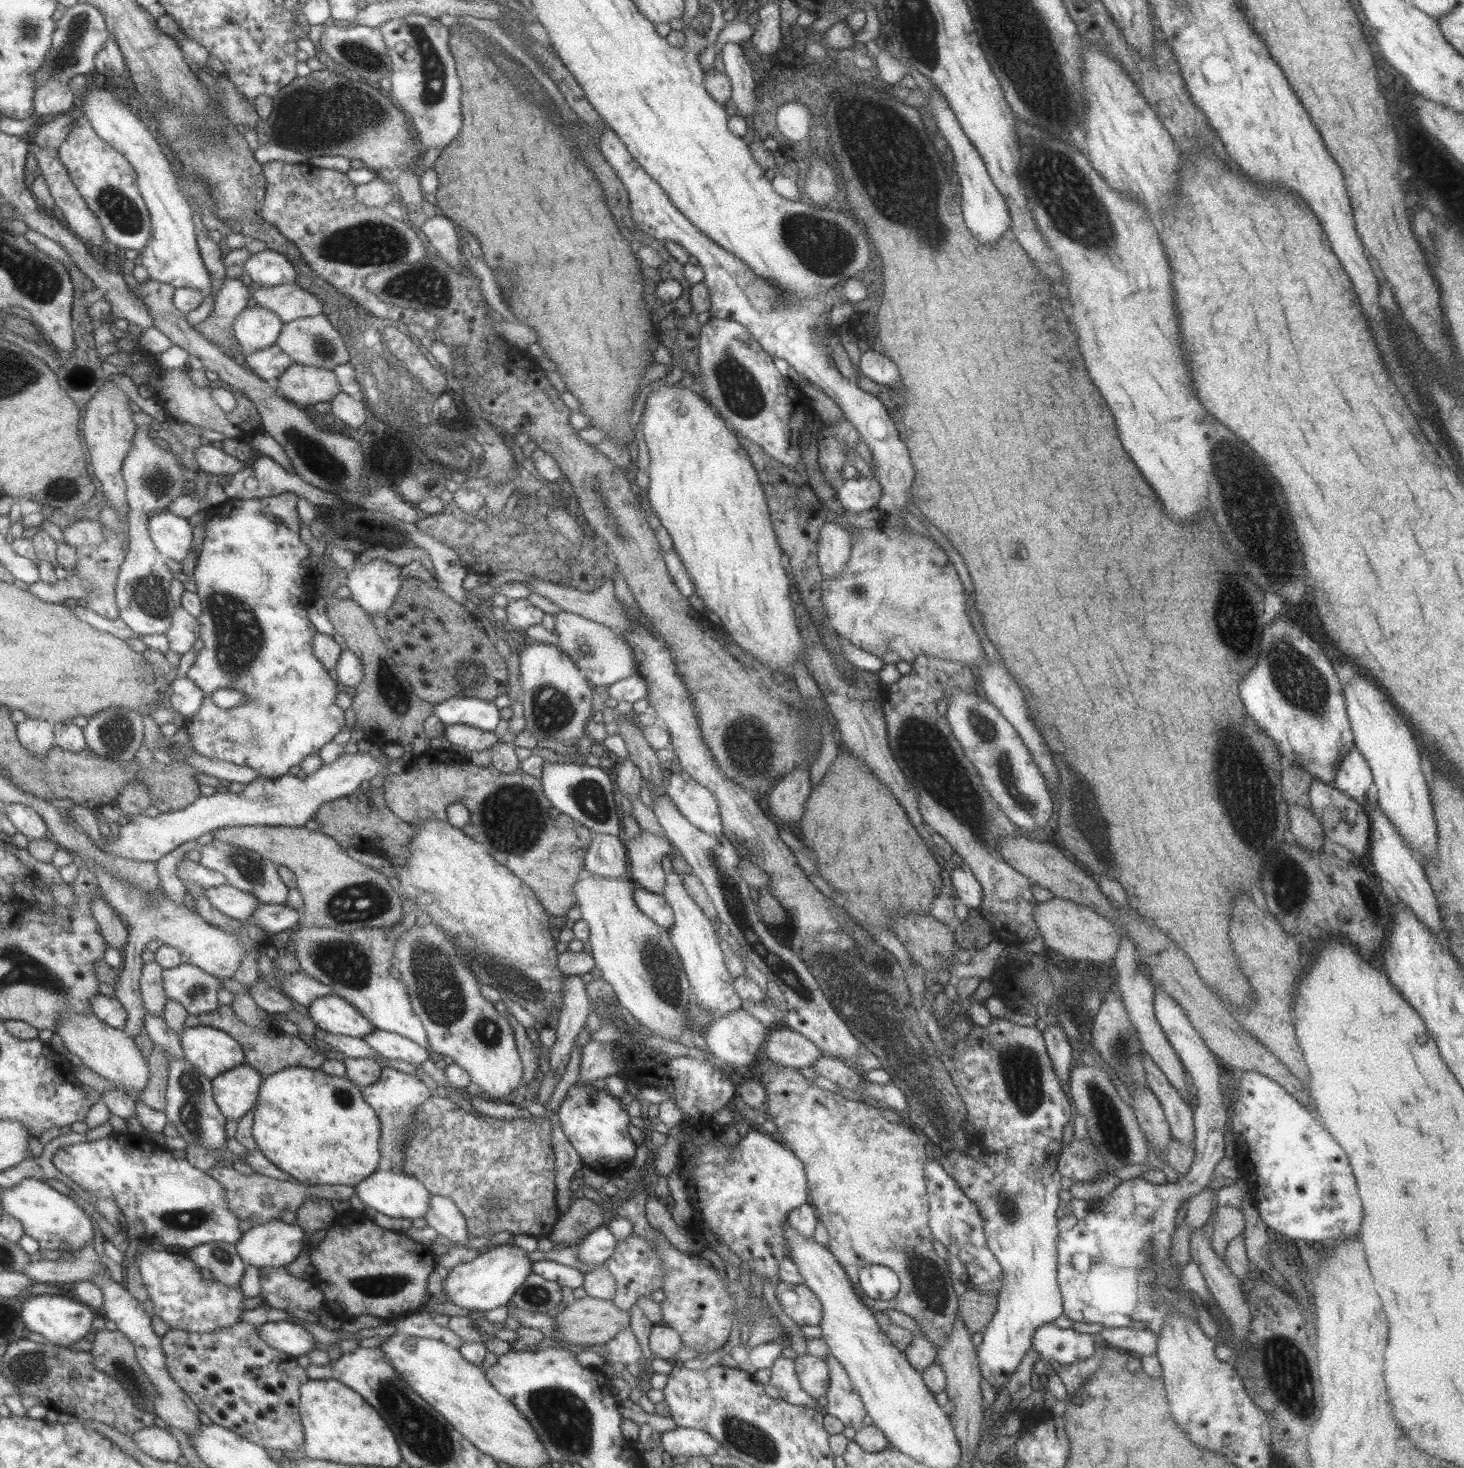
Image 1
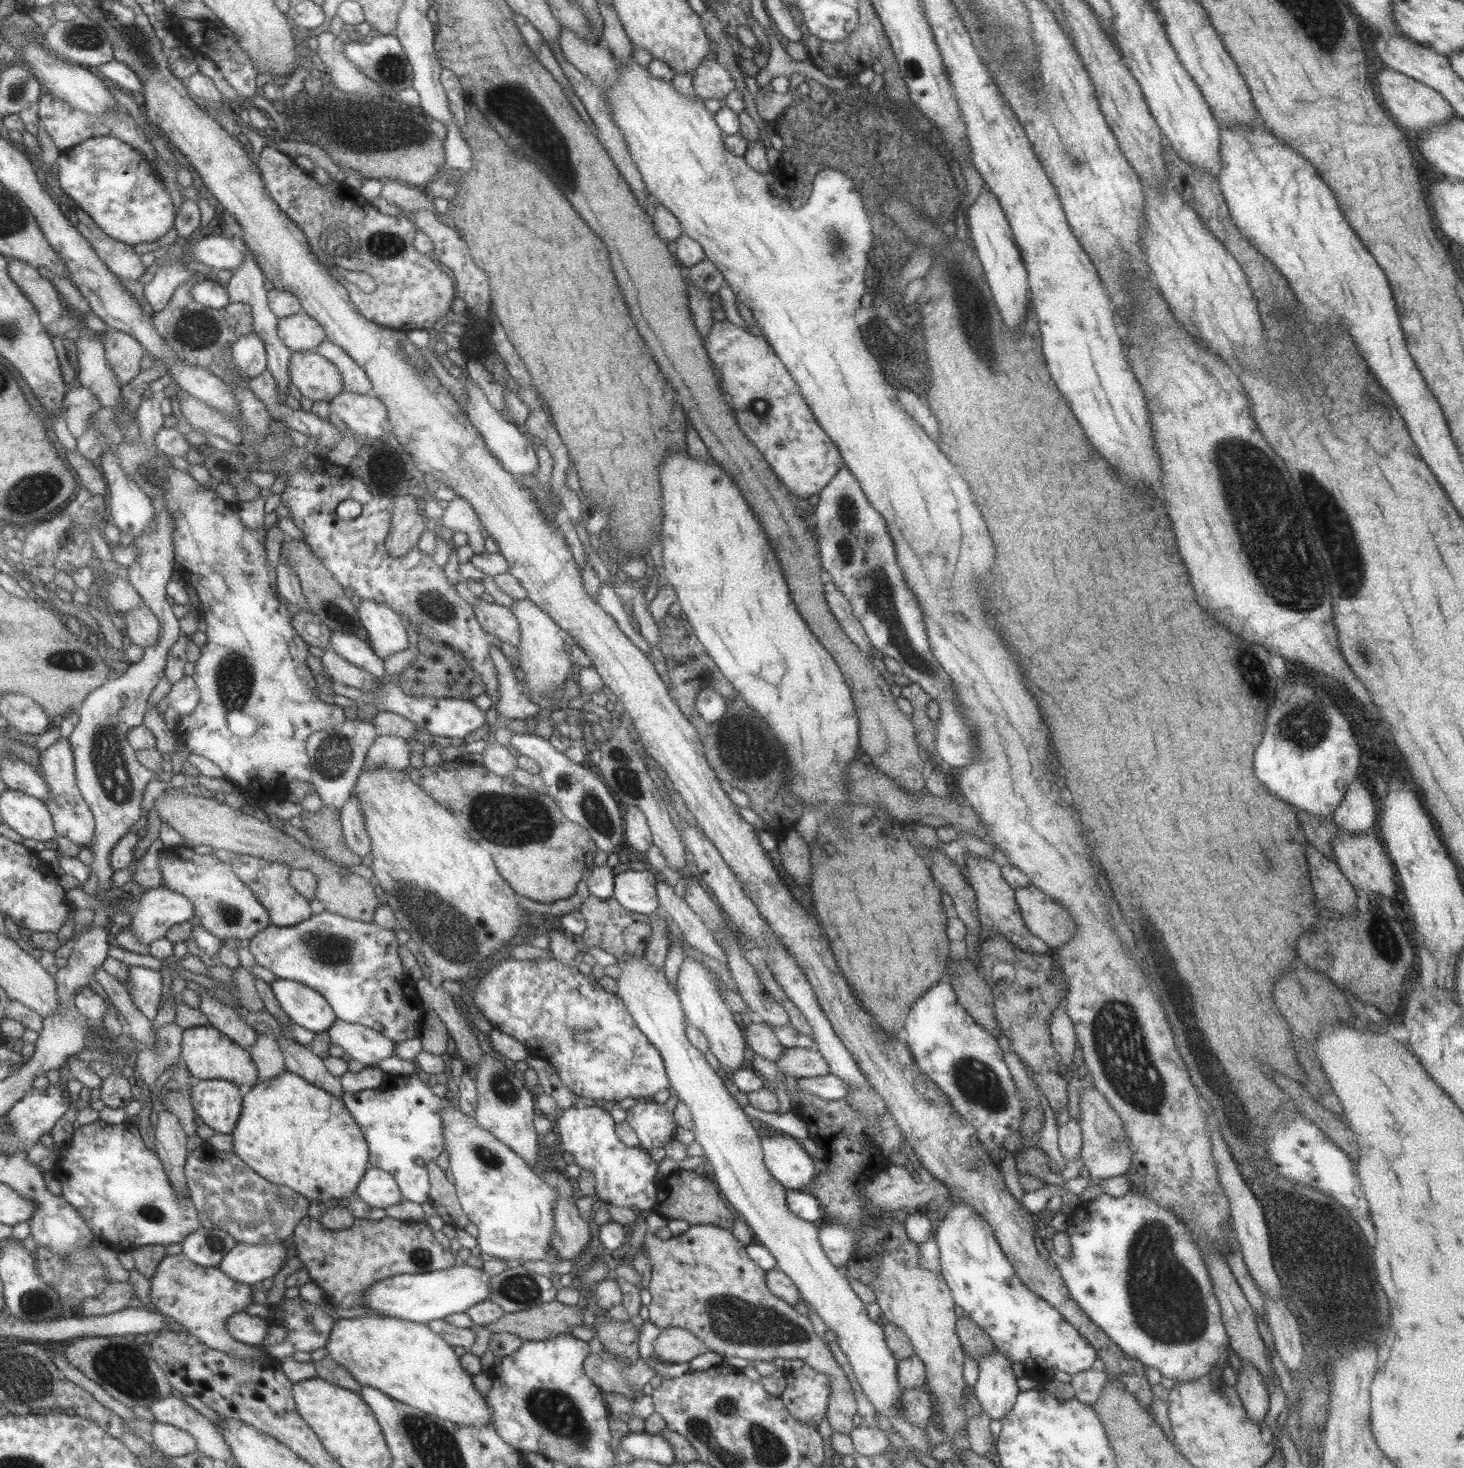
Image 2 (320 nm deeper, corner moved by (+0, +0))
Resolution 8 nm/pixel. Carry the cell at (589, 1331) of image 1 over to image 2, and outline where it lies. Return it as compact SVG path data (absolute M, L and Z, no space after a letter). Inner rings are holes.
M552 1301L529 1310L503 1313L498 1319L480 1324L491 1333L508 1332L521 1340L545 1340L556 1334L569 1334L574 1326L582 1325L578 1306L565 1306Z

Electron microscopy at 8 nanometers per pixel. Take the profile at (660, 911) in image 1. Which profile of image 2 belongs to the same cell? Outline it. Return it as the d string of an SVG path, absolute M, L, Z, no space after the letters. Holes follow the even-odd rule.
M627 869L613 877L612 898L628 911L650 916L658 905L655 894L657 874L645 869Z

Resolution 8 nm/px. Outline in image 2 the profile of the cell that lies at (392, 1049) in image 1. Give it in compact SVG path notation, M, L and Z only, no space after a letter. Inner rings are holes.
M336 1018L334 1023L326 1030L326 1033L332 1043L342 1048L343 1053L365 1067L375 1067L380 1060L394 1054L395 1042L361 1024L351 1024Z

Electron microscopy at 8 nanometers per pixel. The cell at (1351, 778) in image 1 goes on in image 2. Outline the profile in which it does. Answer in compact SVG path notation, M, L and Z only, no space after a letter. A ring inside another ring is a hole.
M1365 788L1346 789L1331 818L1338 830L1345 834L1365 834L1375 824L1373 806L1373 800Z

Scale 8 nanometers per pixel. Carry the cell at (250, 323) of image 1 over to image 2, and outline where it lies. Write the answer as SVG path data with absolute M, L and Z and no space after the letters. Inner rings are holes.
M254 332L239 337L231 344L230 365L247 380L266 369L265 348Z

